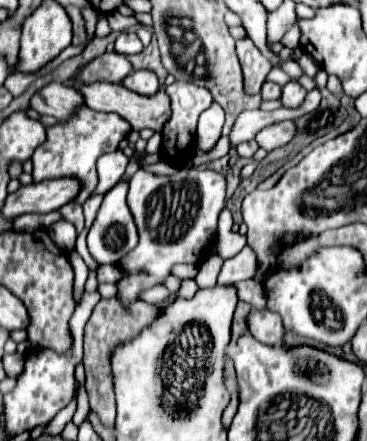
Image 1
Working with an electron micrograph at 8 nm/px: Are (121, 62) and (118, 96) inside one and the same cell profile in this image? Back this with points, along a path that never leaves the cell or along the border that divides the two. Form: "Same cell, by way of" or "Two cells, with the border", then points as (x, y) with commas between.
Two cells, with the border (80, 83), (89, 84), (97, 81), (106, 81), (109, 83), (116, 84), (122, 83)

